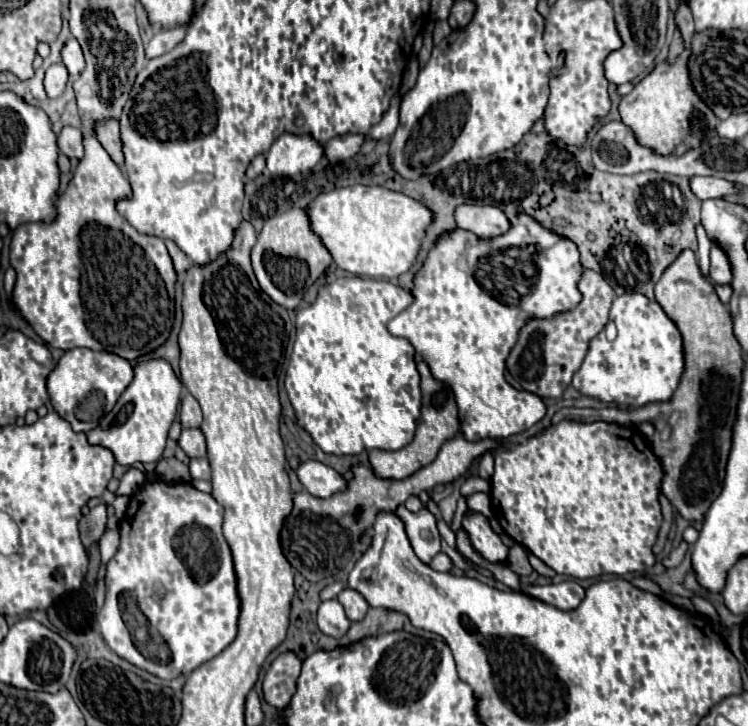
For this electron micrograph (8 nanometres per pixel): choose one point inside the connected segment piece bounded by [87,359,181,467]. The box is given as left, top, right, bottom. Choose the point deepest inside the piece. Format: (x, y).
(136, 431)

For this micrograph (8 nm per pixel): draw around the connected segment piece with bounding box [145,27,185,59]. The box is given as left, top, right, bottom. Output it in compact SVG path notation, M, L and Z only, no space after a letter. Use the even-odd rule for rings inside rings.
M175 27L175 29L169 29L169 31L155 33L153 39L149 41L147 49L145 49L147 59L155 59L155 57L169 53L183 37L185 37L185 27Z

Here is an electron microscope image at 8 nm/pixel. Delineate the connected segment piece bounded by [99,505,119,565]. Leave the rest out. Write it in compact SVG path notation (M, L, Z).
M107 505L109 509L109 523L107 523L107 533L101 537L99 541L99 549L101 549L101 564L108 563L109 559L117 553L119 547L119 527L117 527L117 519L115 519L115 511L111 505Z

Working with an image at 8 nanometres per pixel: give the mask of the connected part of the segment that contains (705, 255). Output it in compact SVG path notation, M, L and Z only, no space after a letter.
M697 225L695 231L697 231L697 243L699 243L699 247L697 247L699 267L701 267L703 275L707 275L707 271L709 271L709 249L711 249L711 239L709 239L709 235L705 233L705 229L703 229L701 225Z

